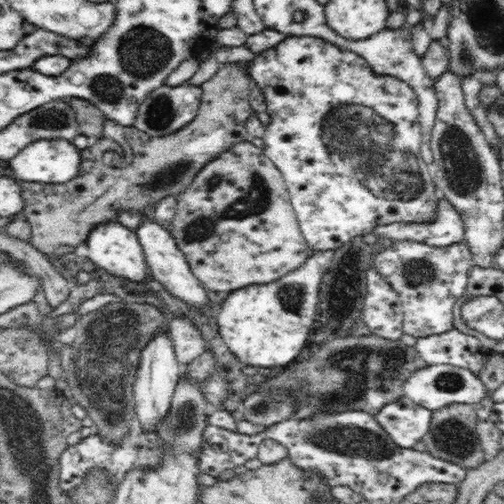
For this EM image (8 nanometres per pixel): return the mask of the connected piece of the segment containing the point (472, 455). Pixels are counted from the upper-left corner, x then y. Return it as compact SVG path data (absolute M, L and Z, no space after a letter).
M460 404L448 405L440 410L432 411L430 430L423 436L426 450L432 456L454 462L462 468L472 469L480 466L486 459L485 452L480 446L475 431L472 430L474 420L470 420L470 416L474 414L470 414L470 410L466 408L460 408Z

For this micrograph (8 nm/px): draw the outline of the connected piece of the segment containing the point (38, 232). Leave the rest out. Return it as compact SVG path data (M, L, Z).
M247 62L224 64L216 75L204 82L197 118L177 130L176 134L152 138L134 126L124 127L126 141L134 151L134 160L130 165L109 167L103 164L98 176L96 162L92 164L92 160L81 160L78 176L68 182L44 184L19 181L25 202L24 220L31 227L27 242L46 256L70 259L74 248L86 242L90 230L116 222L121 211L151 213L158 200L177 196L186 190L207 162L215 160L234 144L251 140L245 123L256 113L249 104L254 83L246 65Z

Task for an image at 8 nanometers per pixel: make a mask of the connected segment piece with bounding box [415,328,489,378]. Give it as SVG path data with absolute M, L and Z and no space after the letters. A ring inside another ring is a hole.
M457 328L417 338L415 353L428 365L446 364L468 369L478 378L489 354L476 336L464 334Z

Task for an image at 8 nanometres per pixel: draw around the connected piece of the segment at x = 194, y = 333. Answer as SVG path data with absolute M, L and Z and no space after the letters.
M185 316L168 319L167 334L176 353L176 359L182 367L199 358L206 350L204 337L200 329Z

